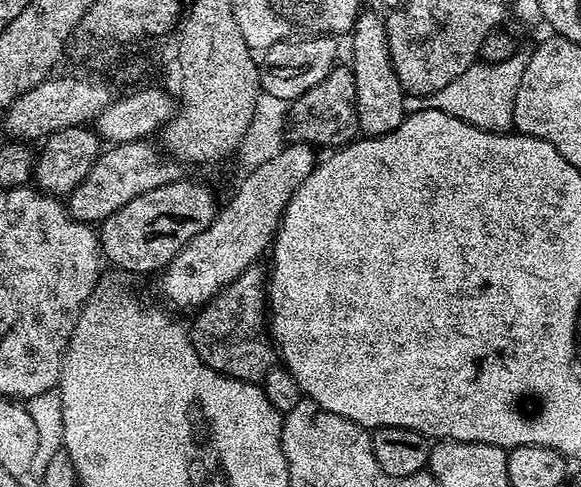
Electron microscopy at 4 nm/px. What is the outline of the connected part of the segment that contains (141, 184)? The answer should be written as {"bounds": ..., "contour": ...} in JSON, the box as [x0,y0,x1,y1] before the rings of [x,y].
{"bounds":[69,140,183,225],"contour":[[[149,140],[106,147],[97,157],[95,166],[91,166],[87,178],[83,178],[83,182],[79,182],[79,186],[75,186],[75,190],[69,193],[69,213],[84,224],[100,225],[102,220],[115,214],[115,210],[127,206],[131,198],[139,198],[139,194],[147,194],[147,190],[155,190],[173,180],[182,179],[183,172],[180,167],[182,168],[182,165],[174,157]]]}

